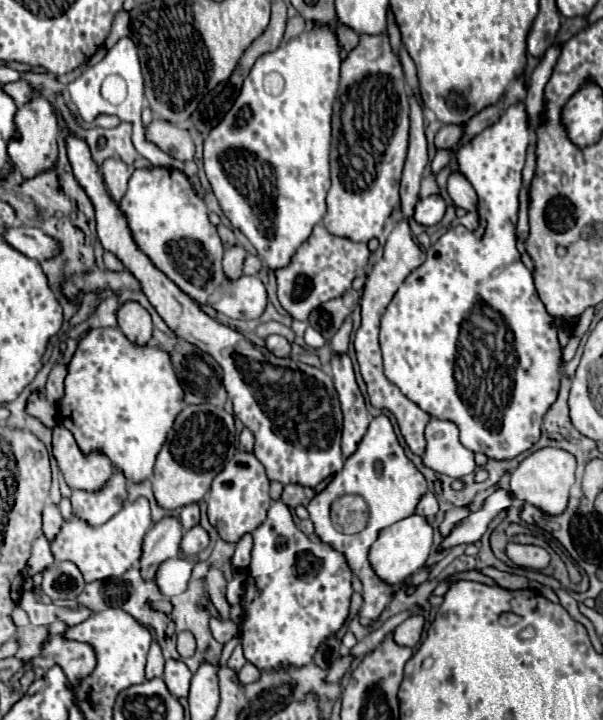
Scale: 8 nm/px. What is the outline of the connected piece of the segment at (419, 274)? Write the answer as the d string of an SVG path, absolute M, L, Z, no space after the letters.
M516 104L516 106L510 106L508 110L504 110L500 120L496 124L488 126L484 132L480 132L472 140L472 144L468 142L468 144L460 146L460 150L456 150L456 158L460 164L458 172L462 172L470 180L470 184L474 186L474 190L478 194L478 202L482 202L482 204L478 204L478 214L480 214L480 228L478 230L482 230L482 232L478 232L480 238L476 238L476 230L470 232L464 226L450 228L434 246L430 246L430 250L426 252L424 264L418 266L404 280L404 284L400 286L396 296L392 298L390 306L386 308L386 312L382 316L382 324L380 324L380 346L382 346L382 356L384 356L384 374L388 376L388 380L394 382L406 398L410 398L414 404L418 404L430 416L454 422L460 430L460 440L466 448L472 448L472 452L484 452L488 458L494 458L494 460L512 460L518 454L522 454L526 448L532 448L540 440L540 428L542 428L544 414L548 412L548 408L558 398L560 378L564 372L562 348L558 342L558 332L560 332L560 326L564 322L560 318L552 318L548 314L546 306L540 302L540 298L536 294L532 272L524 266L524 262L520 260L520 252L516 250L516 222L518 222L518 206L520 206L518 192L522 186L522 168L524 168L528 144L530 144L528 118L526 118L524 106Z

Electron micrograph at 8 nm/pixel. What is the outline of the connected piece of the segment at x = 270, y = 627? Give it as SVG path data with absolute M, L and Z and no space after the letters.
M282 500L272 502L266 520L252 532L254 548L248 566L242 646L256 668L310 664L318 646L348 618L352 570L342 554L324 542L312 542L292 520Z

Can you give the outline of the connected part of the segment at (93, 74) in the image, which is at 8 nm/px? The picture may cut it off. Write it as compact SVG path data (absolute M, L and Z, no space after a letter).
M120 38L98 64L90 66L88 70L82 72L82 76L78 76L74 82L68 84L68 92L84 122L92 122L100 114L114 114L122 122L134 124L134 134L140 138L140 142L134 142L134 146L146 160L150 160L154 166L172 166L172 156L162 152L156 144L148 142L144 124L140 122L140 110L144 102L144 80L142 80L138 50L132 38Z

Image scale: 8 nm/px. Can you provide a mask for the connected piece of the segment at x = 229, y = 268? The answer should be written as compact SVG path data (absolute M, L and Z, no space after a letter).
M232 246L224 252L224 260L222 260L222 266L224 266L224 274L228 274L230 280L236 280L242 276L242 264L244 264L244 248L240 246Z

